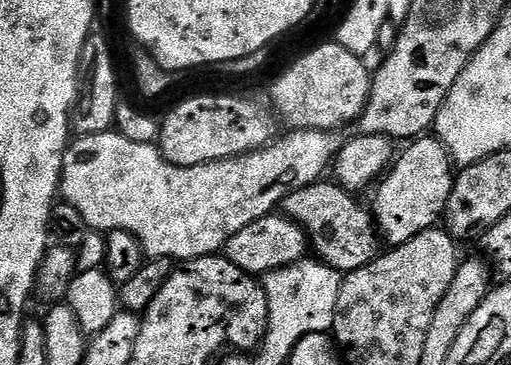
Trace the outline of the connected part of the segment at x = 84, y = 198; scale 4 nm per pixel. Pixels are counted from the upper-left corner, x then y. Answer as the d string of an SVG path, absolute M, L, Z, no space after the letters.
M296 129L286 131L286 134L279 136L270 142L264 149L258 149L254 153L244 153L241 157L229 157L223 161L213 161L212 163L204 163L196 167L180 167L174 165L171 161L166 160L166 156L162 154L162 150L157 144L145 145L144 143L132 143L132 139L128 139L125 135L117 131L108 133L97 133L96 135L88 135L87 137L78 137L71 140L67 150L66 158L62 161L62 183L60 193L64 200L72 207L76 207L76 211L80 211L80 215L84 215L84 223L87 230L97 231L103 235L111 233L119 229L120 231L128 231L132 235L136 235L136 239L142 245L143 254L147 258L156 257L172 257L175 262L194 261L197 257L208 257L217 254L219 250L225 246L228 239L232 239L232 235L236 235L236 231L240 231L244 227L248 227L248 223L252 223L256 219L273 213L281 206L282 200L286 198L292 191L296 191L305 185L313 185L315 181L323 176L322 173L331 168L332 162L338 156L344 144L343 134L338 131L327 131L324 129Z

